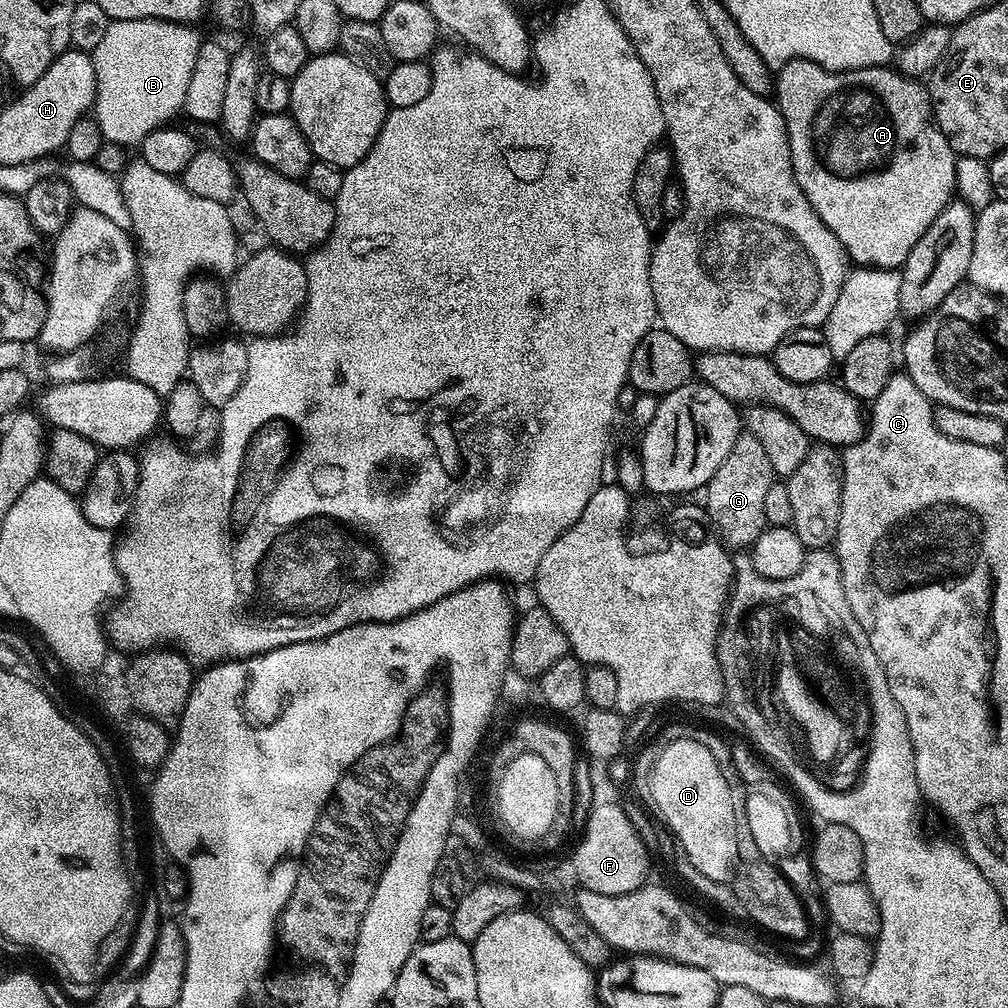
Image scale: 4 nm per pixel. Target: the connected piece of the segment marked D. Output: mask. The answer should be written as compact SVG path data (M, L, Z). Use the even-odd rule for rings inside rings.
M695 738L687 740L679 740L678 742L670 742L670 746L666 746L662 750L662 754L658 758L658 762L652 768L650 777L650 792L652 788L651 803L656 805L656 811L659 818L665 820L667 827L673 837L678 841L682 852L688 856L694 867L697 867L702 874L706 874L707 878L712 878L714 882L728 884L736 875L738 867L738 838L736 837L736 815L734 814L734 798L730 798L730 786L726 786L726 778L724 772L718 766L718 762L714 762L714 754L710 754L710 750L706 750L706 746L702 746L702 742L698 742Z

